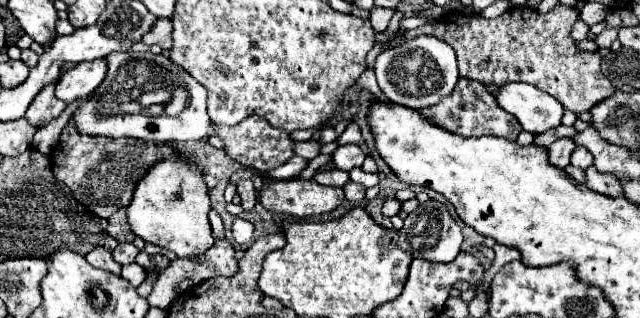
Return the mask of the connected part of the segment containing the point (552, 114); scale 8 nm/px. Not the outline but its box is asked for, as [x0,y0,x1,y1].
[496,82,564,134]

